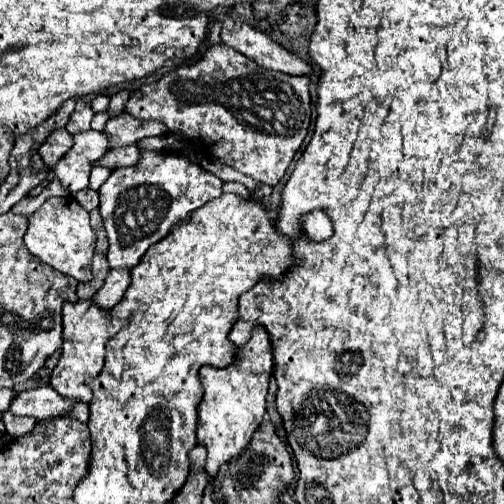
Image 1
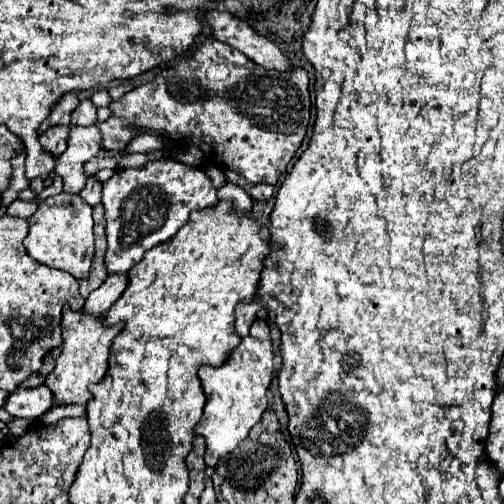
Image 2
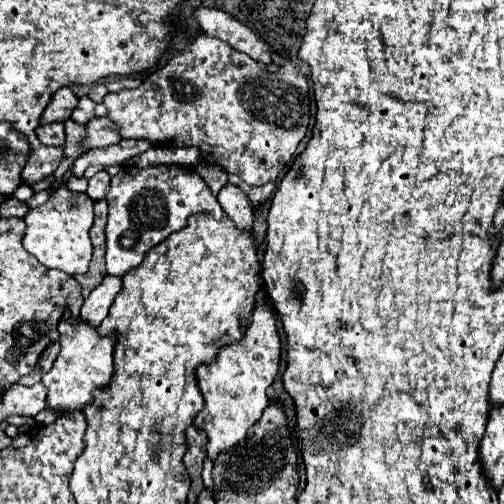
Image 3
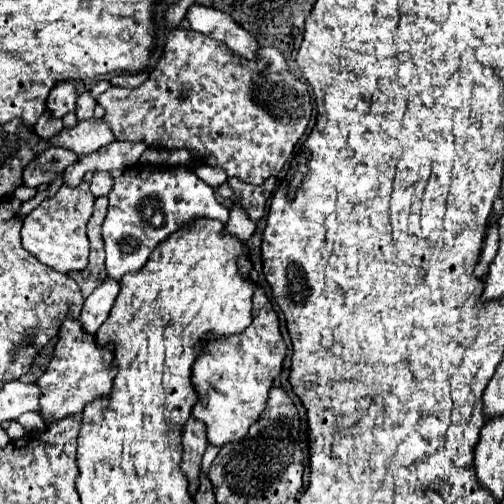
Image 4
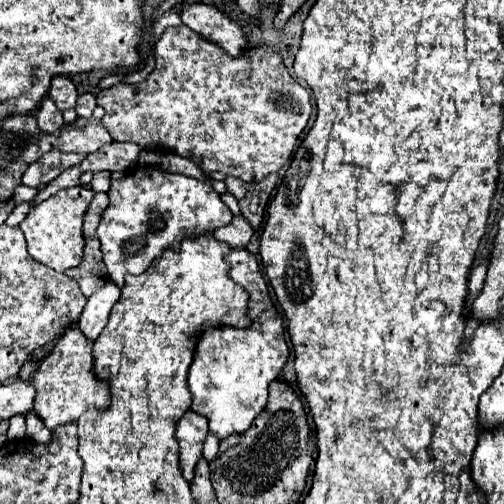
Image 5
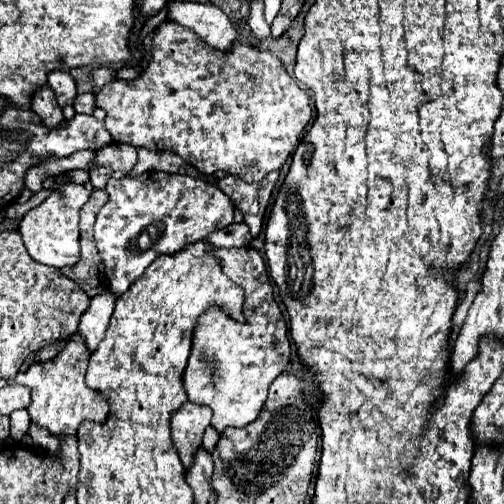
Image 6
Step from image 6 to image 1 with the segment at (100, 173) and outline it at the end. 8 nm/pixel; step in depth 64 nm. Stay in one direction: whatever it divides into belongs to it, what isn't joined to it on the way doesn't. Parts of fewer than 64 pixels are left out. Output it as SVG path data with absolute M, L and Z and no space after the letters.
M86 188L86 190L80 190L80 192L76 192L74 194L74 198L76 200L80 200L80 204L82 204L82 208L84 210L94 210L94 208L98 208L98 192L94 192L94 190L90 190L90 188Z

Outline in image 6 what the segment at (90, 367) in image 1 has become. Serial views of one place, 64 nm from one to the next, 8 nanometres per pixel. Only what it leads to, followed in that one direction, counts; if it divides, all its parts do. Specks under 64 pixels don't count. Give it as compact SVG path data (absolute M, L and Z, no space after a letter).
M76 332L76 336L68 338L68 344L48 362L40 362L30 366L28 372L20 372L12 382L32 388L32 404L28 406L28 414L32 422L46 428L54 436L68 436L74 434L78 424L82 420L104 422L108 416L108 398L104 398L100 392L86 386L86 370L88 370L88 346L84 344L84 338Z

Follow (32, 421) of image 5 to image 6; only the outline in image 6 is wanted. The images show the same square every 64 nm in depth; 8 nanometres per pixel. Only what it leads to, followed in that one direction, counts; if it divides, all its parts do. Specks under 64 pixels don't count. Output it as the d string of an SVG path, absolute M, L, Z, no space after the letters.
M30 424L28 434L30 434L30 438L32 438L32 442L36 446L42 446L42 448L46 448L50 452L56 452L56 442L58 440L50 432L44 432L44 428L36 428L36 424Z

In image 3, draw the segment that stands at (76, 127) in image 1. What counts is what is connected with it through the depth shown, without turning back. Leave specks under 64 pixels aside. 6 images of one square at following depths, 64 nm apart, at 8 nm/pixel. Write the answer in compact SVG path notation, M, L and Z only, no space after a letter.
M88 96L80 98L78 108L72 112L72 120L78 124L88 124L88 120L94 118L94 108L96 108L96 104Z

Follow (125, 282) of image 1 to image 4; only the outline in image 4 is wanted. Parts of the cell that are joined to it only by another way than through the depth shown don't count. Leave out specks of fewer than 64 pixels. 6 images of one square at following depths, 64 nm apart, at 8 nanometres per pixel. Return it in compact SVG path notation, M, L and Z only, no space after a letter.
M106 278L84 302L84 308L80 312L80 320L84 324L84 330L90 334L96 334L96 330L102 326L102 322L108 318L110 308L114 306L114 300L120 292L120 284L112 278Z

